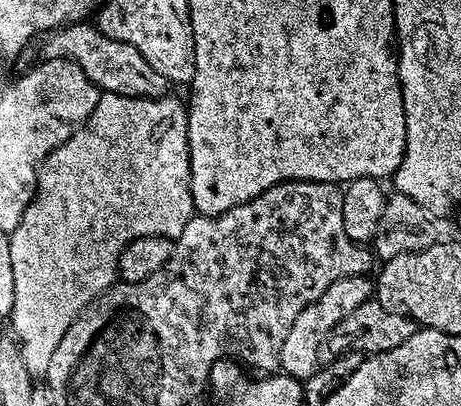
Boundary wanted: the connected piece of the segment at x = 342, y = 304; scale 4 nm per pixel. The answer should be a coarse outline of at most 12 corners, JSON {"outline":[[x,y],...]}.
{"outline":[[342,276],[290,324],[280,370],[301,380],[322,365],[330,328],[369,302],[371,277]]}

